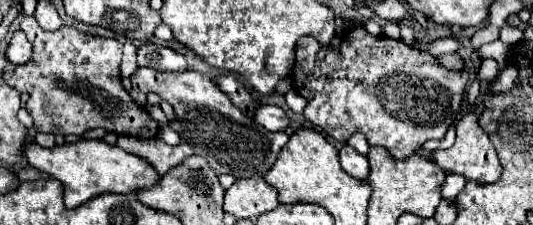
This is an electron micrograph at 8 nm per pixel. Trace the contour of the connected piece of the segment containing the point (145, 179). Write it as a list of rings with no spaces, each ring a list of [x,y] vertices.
[[[79,140],[75,144],[65,142],[53,148],[43,148],[37,142],[27,142],[25,158],[33,168],[63,184],[65,208],[77,208],[89,198],[95,198],[103,192],[129,194],[141,188],[151,188],[159,180],[159,174],[143,158],[129,154],[119,146],[111,146],[103,140]]]

